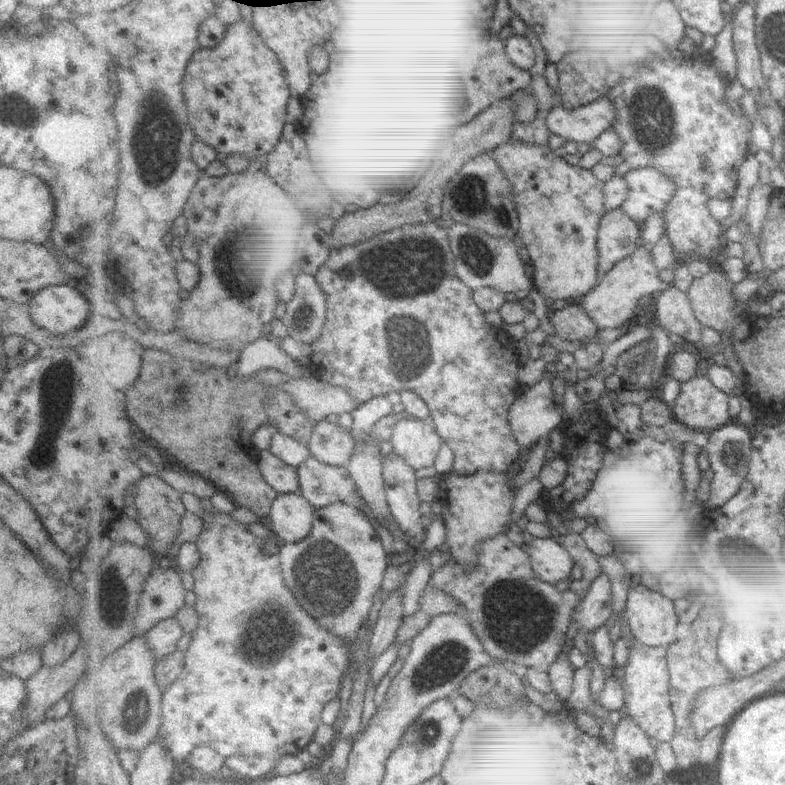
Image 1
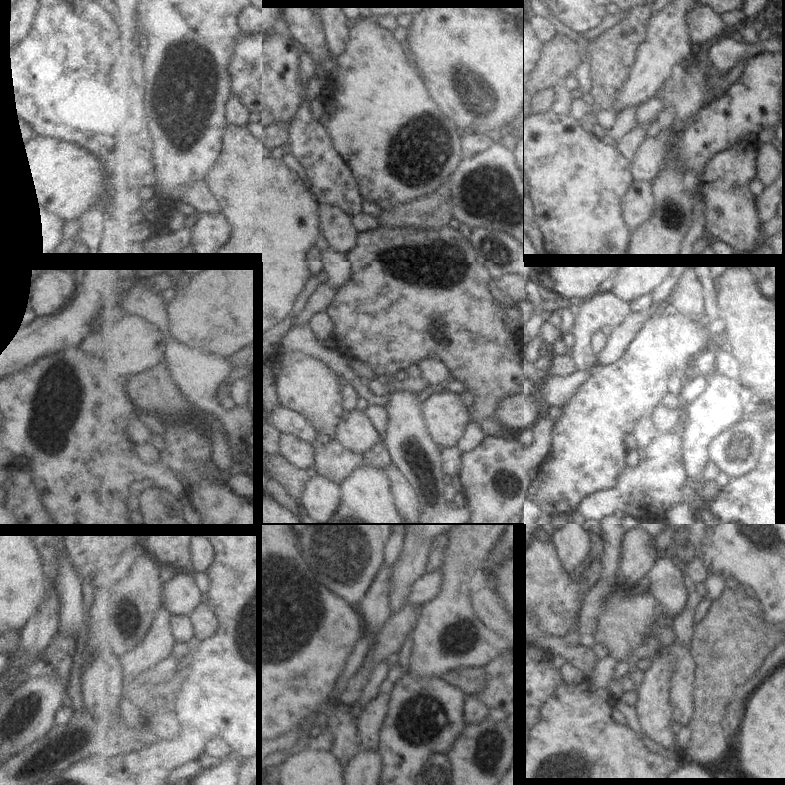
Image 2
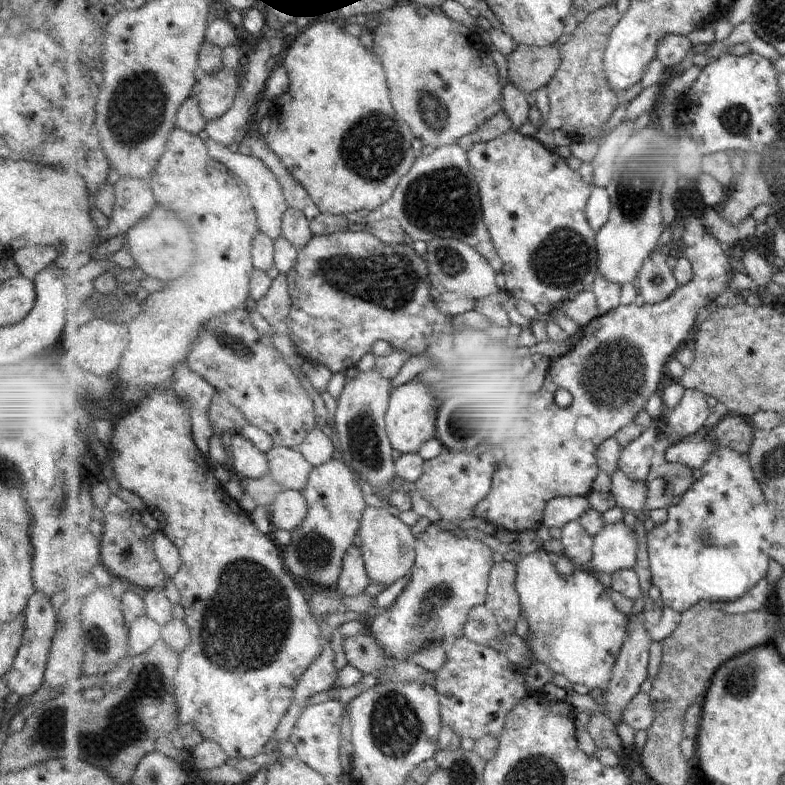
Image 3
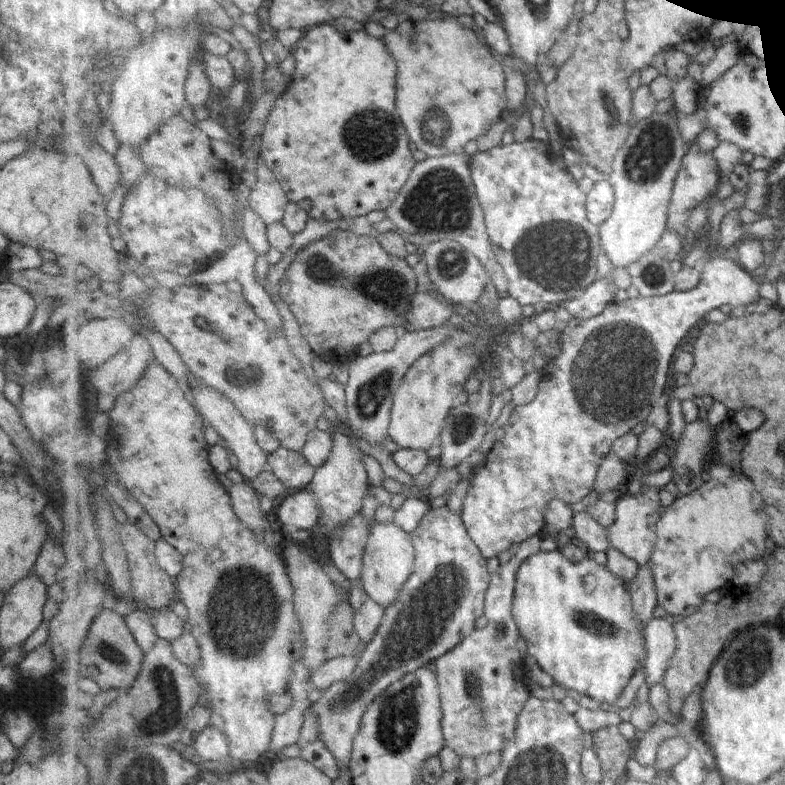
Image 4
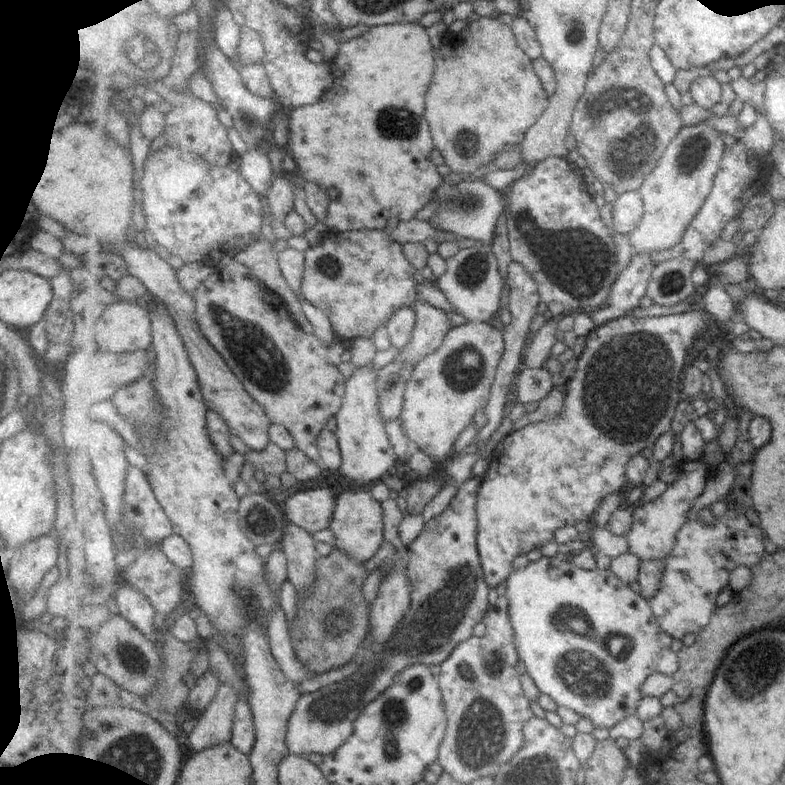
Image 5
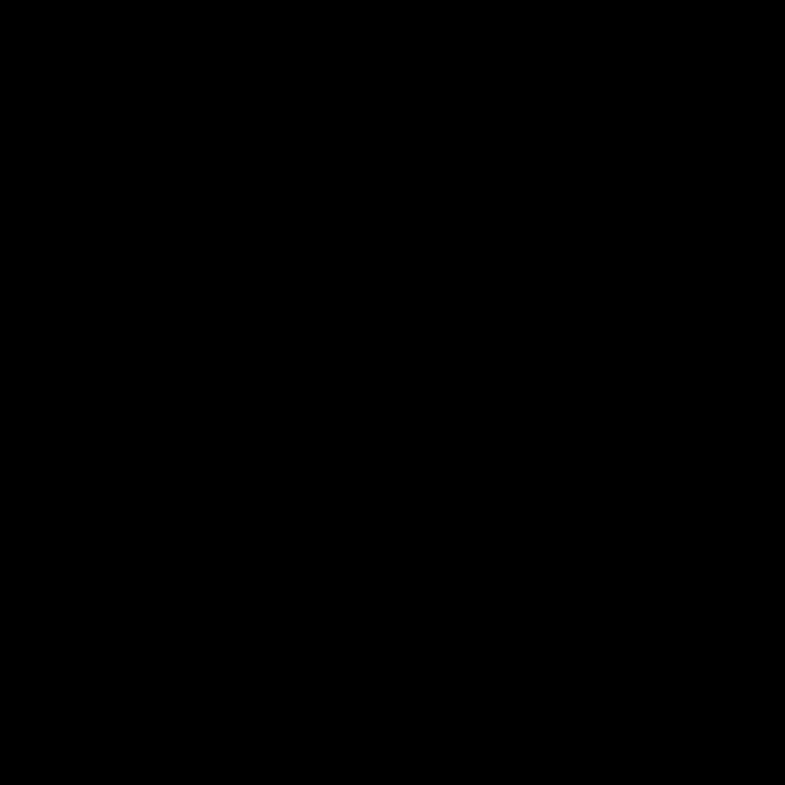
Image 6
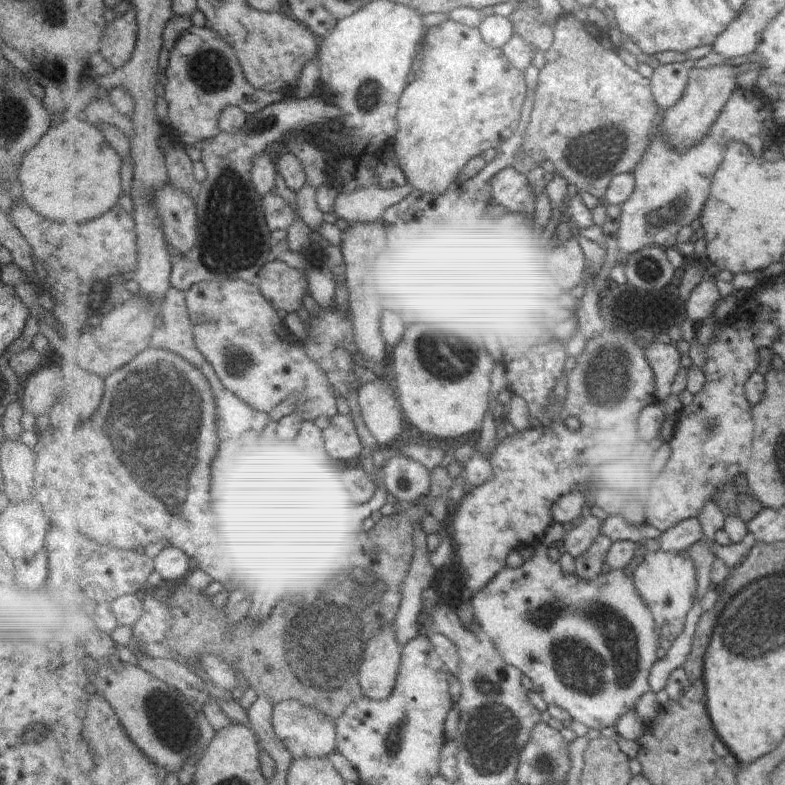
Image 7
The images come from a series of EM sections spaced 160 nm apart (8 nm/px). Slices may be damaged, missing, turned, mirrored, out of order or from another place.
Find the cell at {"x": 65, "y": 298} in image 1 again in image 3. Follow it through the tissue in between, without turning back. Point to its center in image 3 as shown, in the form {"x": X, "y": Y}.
{"x": 11, "y": 301}

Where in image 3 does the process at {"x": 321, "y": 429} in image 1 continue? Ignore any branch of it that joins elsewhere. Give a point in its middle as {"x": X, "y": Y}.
{"x": 320, "y": 448}

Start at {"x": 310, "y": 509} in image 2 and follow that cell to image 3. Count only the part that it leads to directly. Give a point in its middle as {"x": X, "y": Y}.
{"x": 289, "y": 511}

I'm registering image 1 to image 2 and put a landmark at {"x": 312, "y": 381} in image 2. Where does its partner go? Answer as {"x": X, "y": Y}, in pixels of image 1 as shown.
{"x": 291, "y": 400}

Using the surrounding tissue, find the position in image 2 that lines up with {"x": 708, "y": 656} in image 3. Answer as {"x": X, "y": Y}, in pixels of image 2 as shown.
{"x": 749, "y": 646}

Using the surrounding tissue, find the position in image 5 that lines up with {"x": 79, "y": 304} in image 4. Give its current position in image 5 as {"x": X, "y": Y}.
{"x": 98, "y": 290}

